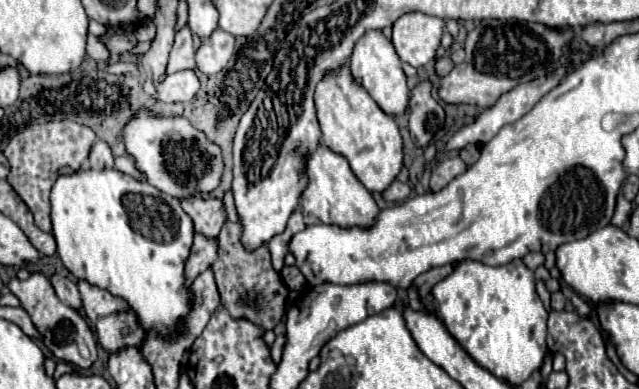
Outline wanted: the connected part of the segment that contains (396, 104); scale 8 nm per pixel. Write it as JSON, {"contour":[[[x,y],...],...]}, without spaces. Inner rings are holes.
{"contour":[[[366,31],[350,57],[350,71],[370,95],[380,105],[380,109],[388,115],[400,115],[408,107],[408,87],[406,87],[406,75],[402,71],[402,63],[394,51],[394,45],[390,39],[384,37],[382,31]]]}

